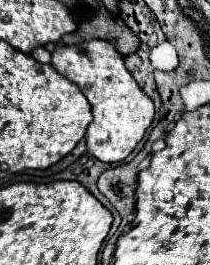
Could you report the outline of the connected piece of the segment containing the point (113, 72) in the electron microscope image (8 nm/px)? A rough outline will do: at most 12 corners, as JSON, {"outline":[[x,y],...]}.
{"outline":[[106,40],[58,46],[52,66],[92,104],[88,152],[122,162],[154,102]]}

